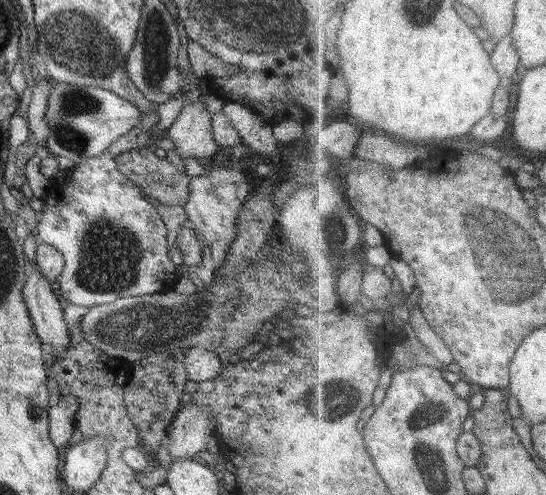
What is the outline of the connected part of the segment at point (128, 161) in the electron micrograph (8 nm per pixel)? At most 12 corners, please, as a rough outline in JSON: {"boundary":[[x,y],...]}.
{"boundary":[[135,148],[118,170],[152,202],[183,207],[190,177],[154,153]]}

